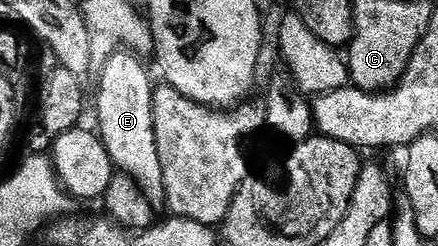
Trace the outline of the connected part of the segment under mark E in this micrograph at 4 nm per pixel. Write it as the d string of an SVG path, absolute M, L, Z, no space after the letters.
M119 51L106 60L101 66L102 78L98 81L98 126L96 132L101 137L108 155L112 159L115 170L119 173L127 173L144 191L150 206L155 211L167 208L166 187L164 185L164 171L160 167L160 151L156 151L156 131L152 119L152 103L154 102L155 82L150 82L150 73L142 66L138 57L133 57L133 52Z

